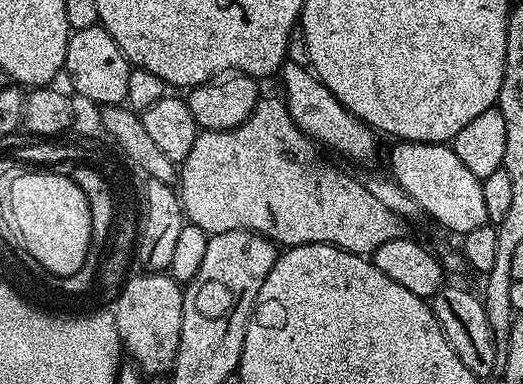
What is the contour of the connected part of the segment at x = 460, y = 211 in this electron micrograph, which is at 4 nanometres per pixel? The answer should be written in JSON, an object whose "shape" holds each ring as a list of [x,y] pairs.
{"shape":[[[398,142],[390,152],[390,171],[392,179],[416,198],[423,213],[443,224],[450,232],[461,234],[476,230],[488,221],[484,210],[484,190],[482,182],[460,158],[456,158],[453,147],[446,144],[415,144]]]}

